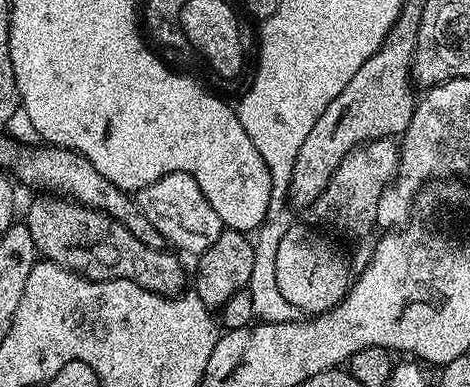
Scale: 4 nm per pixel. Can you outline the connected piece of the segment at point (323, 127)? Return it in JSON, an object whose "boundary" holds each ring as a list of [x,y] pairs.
{"boundary":[[[371,55],[367,64],[351,76],[347,88],[331,100],[323,116],[315,120],[315,128],[311,128],[307,140],[303,140],[303,148],[295,160],[295,172],[289,181],[288,201],[294,207],[312,207],[323,188],[327,188],[335,168],[343,164],[352,150],[374,142],[376,138],[404,135],[405,129],[413,122],[413,109],[418,103],[414,94],[413,82],[407,86],[405,82],[393,82],[393,70],[381,70],[381,58]]]}

